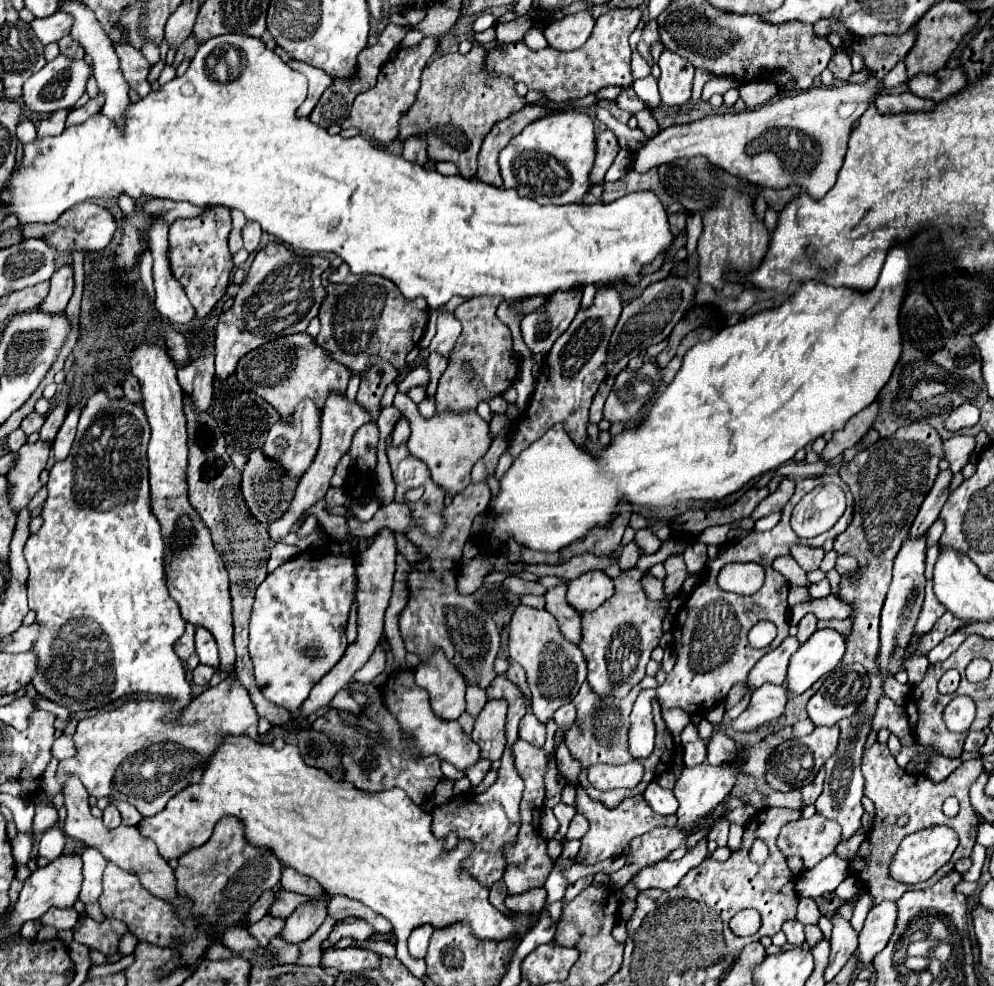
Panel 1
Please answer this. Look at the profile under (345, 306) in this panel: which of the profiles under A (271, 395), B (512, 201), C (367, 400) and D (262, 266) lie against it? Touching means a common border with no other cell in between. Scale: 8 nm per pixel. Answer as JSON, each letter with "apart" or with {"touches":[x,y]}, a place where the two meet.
{"A":{"touches":[332,356]},"B":{"touches":[398,288]},"C":{"touches":[382,360]},"D":{"touches":[322,301]}}

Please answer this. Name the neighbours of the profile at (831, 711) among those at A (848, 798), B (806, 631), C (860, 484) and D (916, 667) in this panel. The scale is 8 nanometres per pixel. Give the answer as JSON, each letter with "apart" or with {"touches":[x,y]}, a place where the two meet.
{"A":{"touches":[860,705]},"B":"apart","C":{"touches":[860,664]},"D":"apart"}

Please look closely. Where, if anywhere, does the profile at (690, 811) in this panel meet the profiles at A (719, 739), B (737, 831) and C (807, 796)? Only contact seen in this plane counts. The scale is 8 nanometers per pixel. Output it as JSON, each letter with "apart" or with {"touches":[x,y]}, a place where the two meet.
{"A":{"touches":[724,761]},"B":"apart","C":"apart"}

